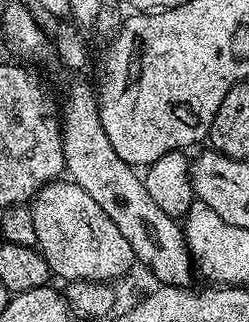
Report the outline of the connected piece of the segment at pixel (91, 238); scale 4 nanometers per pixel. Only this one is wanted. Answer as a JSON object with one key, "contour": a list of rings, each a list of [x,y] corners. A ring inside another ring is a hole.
{"contour":[[[56,181],[47,183],[36,193],[35,198],[30,200],[29,210],[31,220],[37,233],[37,250],[40,255],[45,257],[49,265],[52,276],[63,278],[63,281],[80,279],[81,281],[97,281],[98,283],[111,283],[119,279],[127,270],[130,269],[131,263],[136,262],[133,249],[125,237],[121,237],[121,229],[113,225],[113,221],[106,213],[101,210],[101,205],[85,193],[73,181]]]}

